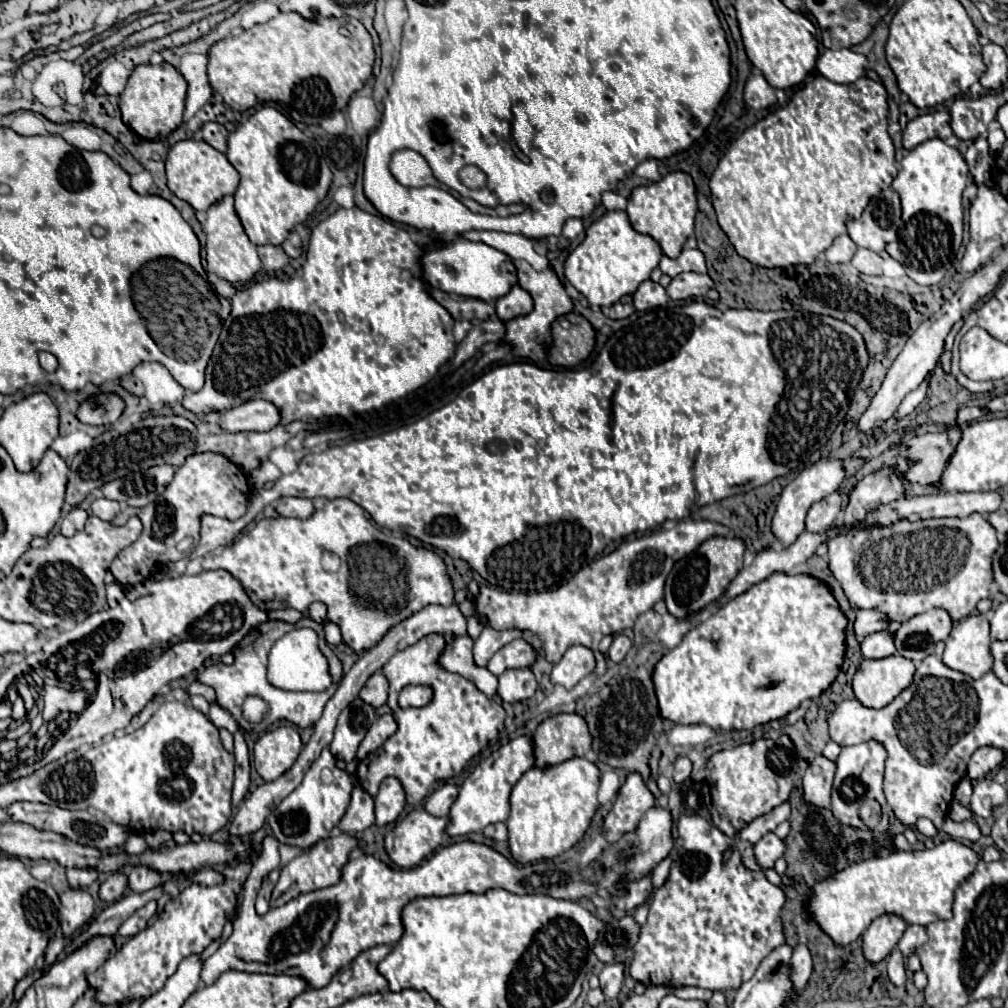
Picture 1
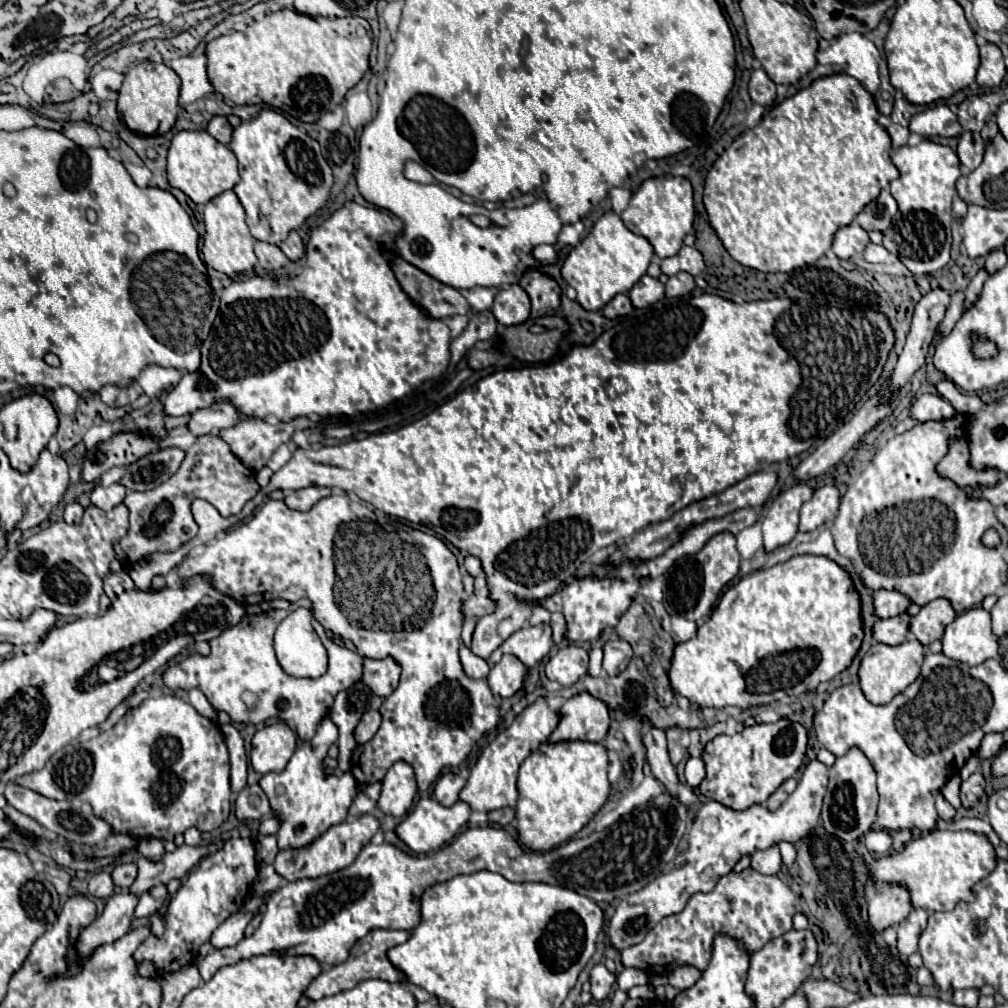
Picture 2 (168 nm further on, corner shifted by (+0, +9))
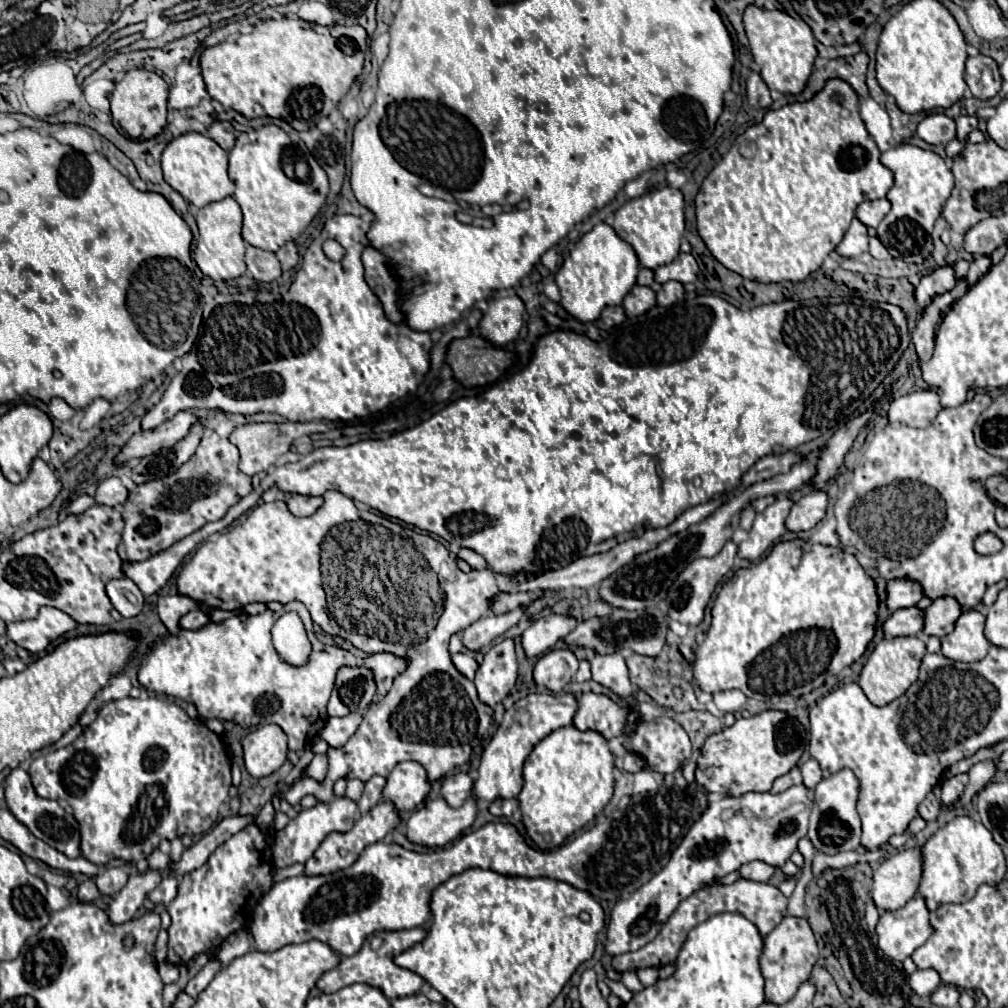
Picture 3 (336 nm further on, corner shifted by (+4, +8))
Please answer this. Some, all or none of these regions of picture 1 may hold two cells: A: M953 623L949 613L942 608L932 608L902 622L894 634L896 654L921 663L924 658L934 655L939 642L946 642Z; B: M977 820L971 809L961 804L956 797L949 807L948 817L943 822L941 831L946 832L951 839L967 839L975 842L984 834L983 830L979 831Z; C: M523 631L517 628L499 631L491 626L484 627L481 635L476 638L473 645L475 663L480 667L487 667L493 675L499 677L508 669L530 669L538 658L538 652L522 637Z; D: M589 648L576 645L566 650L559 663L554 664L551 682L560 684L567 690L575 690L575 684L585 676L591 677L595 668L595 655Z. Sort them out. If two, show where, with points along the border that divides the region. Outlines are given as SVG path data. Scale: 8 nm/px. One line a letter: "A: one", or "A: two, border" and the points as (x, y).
A: one
B: two, border (947, 817), (956, 821), (973, 818)
C: two, border (521, 637), (506, 643), (487, 662), (486, 666)
D: one

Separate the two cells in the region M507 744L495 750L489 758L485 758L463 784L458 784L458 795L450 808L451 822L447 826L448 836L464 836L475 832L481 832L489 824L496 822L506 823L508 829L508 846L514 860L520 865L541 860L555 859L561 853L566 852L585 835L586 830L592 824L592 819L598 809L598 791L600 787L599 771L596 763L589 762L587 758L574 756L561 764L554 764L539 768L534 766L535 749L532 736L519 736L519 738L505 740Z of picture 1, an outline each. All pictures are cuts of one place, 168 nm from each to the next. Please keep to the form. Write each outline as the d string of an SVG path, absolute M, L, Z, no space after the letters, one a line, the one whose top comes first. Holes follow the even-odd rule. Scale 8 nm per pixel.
M519 736L519 738L505 740L507 744L495 750L489 758L485 758L463 784L458 784L458 795L450 808L451 822L447 826L448 836L464 836L475 832L481 832L489 824L503 822L509 819L510 795L519 778L534 766L535 749L532 736Z
M574 756L561 764L545 766L545 768L532 766L519 778L510 795L510 815L506 821L508 846L518 864L525 865L555 859L580 842L600 809L598 791L601 775L602 772L599 771L596 763L589 762L584 757Z

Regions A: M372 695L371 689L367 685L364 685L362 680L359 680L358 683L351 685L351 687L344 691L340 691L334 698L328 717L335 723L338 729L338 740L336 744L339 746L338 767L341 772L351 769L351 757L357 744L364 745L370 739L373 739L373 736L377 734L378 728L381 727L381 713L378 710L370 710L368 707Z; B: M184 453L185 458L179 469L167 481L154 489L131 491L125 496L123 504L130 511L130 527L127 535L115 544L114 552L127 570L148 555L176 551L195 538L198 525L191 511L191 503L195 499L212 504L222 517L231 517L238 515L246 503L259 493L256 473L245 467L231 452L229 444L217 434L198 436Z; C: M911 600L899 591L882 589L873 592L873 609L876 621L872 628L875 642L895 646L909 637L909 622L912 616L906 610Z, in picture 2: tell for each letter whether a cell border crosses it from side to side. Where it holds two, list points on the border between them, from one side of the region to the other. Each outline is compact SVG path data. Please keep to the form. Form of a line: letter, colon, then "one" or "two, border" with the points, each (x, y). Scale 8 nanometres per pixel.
A: two, border (368, 708), (360, 717), (354, 729), (354, 739), (358, 743)
B: one
C: two, border (906, 612), (891, 617), (876, 618)

